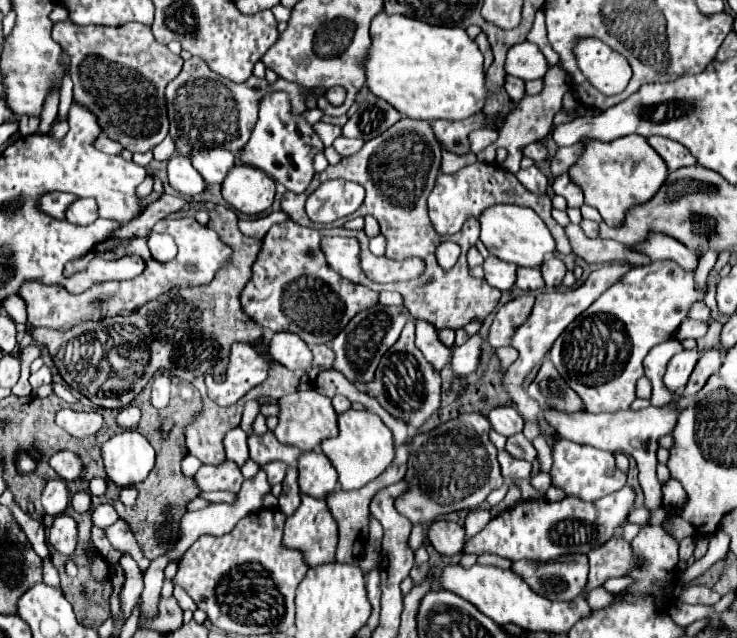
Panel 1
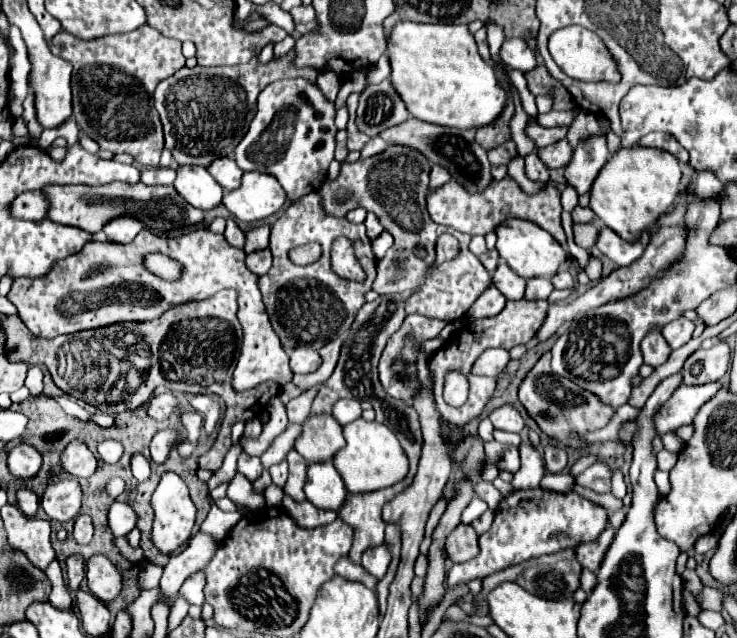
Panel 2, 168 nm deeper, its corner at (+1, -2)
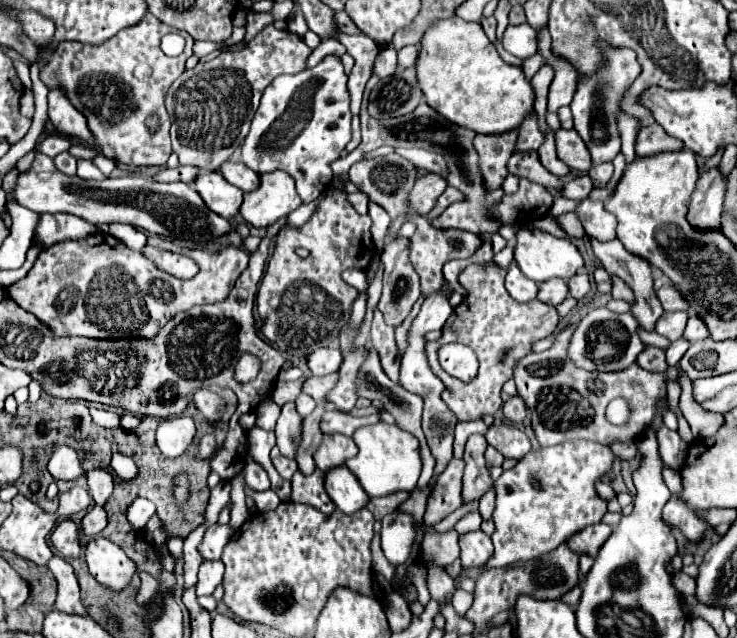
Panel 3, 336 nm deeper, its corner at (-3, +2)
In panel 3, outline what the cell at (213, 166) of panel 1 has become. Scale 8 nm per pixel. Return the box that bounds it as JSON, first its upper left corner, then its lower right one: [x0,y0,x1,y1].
[221,160,261,192]

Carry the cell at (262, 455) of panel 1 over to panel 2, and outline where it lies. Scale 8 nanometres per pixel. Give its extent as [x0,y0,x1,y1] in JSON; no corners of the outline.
[237,452,263,482]

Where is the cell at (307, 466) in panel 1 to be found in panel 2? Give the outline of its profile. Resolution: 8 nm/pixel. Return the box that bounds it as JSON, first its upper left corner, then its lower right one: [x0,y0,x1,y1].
[305,460,347,510]

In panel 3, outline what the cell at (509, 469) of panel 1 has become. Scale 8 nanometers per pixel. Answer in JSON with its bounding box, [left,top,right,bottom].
[485,422,531,460]

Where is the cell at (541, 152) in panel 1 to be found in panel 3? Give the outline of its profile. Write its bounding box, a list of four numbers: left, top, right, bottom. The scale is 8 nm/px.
[555,130,591,172]

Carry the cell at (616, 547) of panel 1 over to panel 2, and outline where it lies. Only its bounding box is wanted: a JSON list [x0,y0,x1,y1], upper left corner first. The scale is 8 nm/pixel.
[577,526,615,572]

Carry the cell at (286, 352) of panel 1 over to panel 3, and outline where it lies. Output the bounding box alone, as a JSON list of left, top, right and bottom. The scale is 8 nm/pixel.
[309,348,341,376]

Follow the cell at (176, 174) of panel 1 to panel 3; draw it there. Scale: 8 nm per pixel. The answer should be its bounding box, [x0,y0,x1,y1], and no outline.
[195,172,243,220]

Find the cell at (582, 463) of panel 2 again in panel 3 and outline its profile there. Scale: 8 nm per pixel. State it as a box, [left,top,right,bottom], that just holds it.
[609,442,639,460]

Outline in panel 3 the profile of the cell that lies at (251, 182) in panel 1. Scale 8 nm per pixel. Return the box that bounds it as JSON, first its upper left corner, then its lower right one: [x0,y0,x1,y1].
[241,170,303,228]

